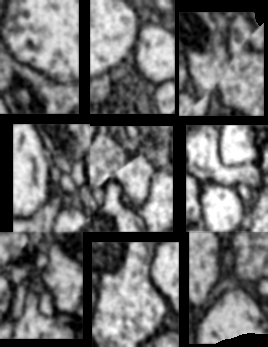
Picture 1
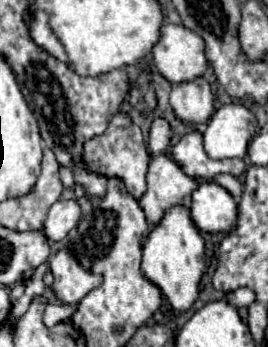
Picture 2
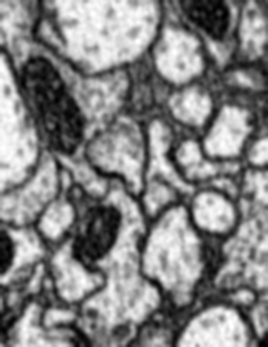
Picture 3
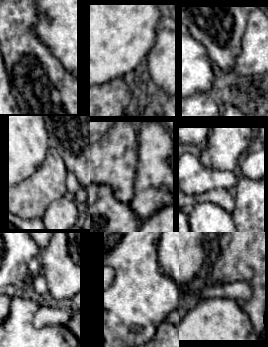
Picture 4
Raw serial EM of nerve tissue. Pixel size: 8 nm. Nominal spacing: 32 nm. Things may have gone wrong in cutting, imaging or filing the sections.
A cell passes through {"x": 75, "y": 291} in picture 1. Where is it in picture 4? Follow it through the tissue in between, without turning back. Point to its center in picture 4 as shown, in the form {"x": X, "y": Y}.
{"x": 65, "y": 278}

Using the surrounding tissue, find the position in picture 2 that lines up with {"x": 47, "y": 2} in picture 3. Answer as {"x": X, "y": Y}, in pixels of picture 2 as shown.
{"x": 46, "y": 2}

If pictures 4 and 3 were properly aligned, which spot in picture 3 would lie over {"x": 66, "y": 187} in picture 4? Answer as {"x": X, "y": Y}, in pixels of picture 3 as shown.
{"x": 60, "y": 189}

